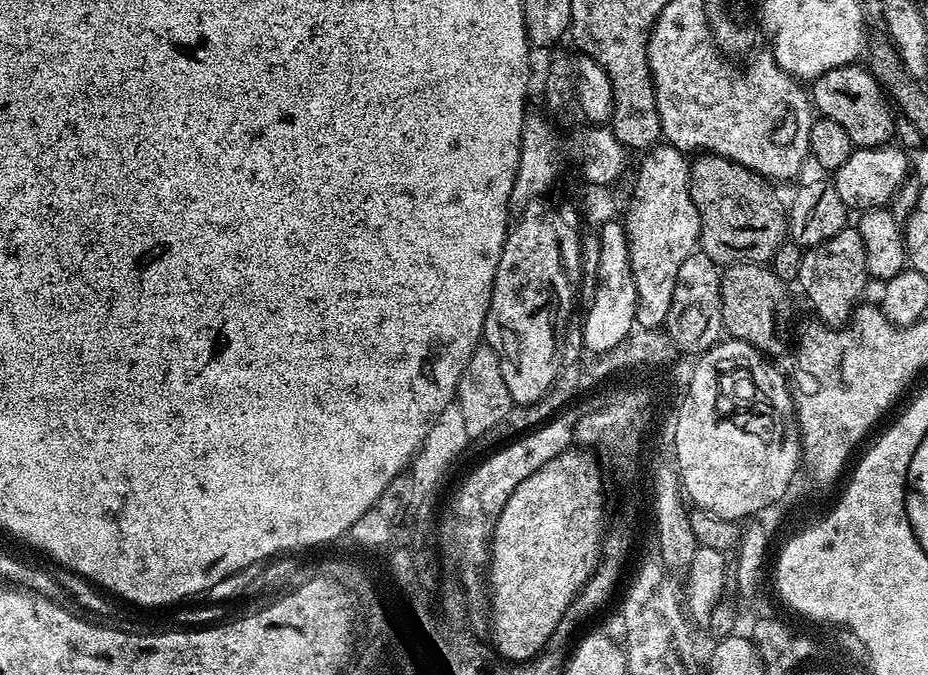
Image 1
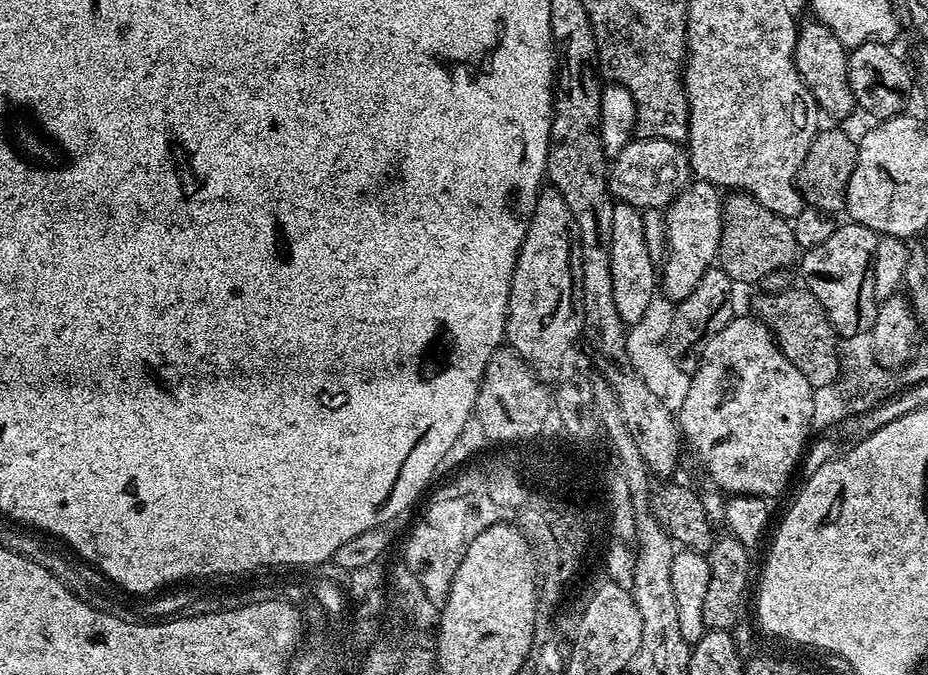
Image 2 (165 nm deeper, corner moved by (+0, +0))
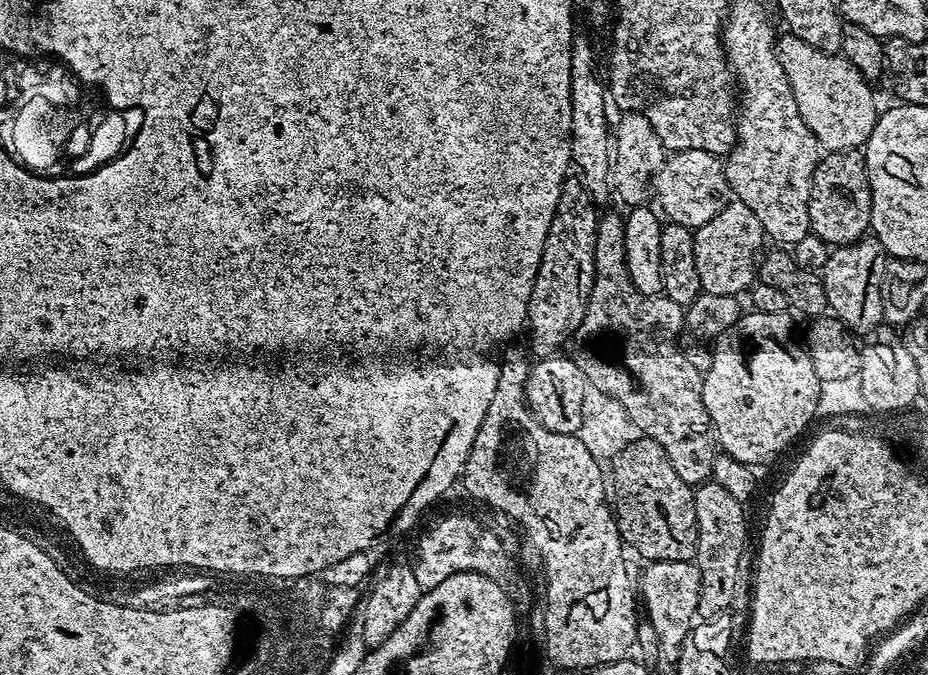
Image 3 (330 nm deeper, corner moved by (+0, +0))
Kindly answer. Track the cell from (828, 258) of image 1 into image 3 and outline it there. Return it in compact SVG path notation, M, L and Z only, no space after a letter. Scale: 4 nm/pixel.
M865 234L853 244L833 247L818 275L824 287L824 303L831 315L841 320L853 333L863 334L885 323L882 314L880 283L886 263L886 253L871 234Z

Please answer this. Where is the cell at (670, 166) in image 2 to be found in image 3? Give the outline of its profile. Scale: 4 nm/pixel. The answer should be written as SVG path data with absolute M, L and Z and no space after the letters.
M706 150L673 152L653 176L650 192L654 200L656 196L655 207L662 213L665 221L681 224L693 230L701 228L725 206L723 163Z

